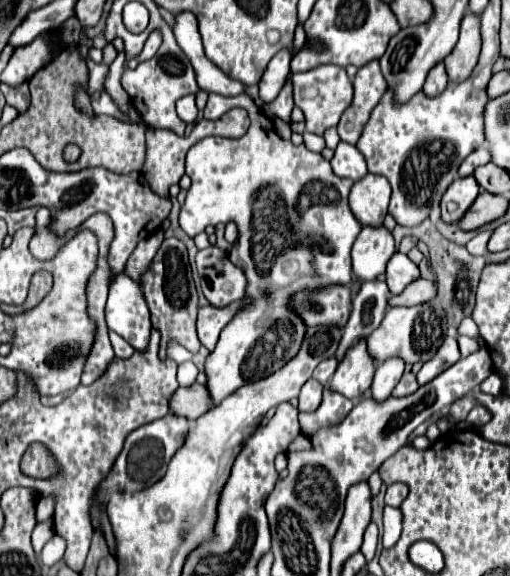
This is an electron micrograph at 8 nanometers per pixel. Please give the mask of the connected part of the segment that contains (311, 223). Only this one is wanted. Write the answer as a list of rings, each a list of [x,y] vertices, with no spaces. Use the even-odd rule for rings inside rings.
[[[209,93],[205,119],[219,119],[223,113],[227,113],[233,107],[249,109],[249,119],[251,119],[249,131],[239,139],[205,137],[197,145],[193,145],[193,149],[189,149],[187,175],[191,177],[193,183],[191,183],[191,189],[187,191],[187,199],[179,213],[179,225],[189,237],[199,235],[205,230],[206,225],[215,226],[219,223],[227,224],[227,221],[235,221],[239,227],[239,239],[233,245],[228,257],[231,263],[237,263],[237,267],[243,269],[247,277],[245,299],[249,299],[249,303],[237,311],[231,323],[227,323],[227,327],[221,331],[217,347],[211,351],[211,355],[205,361],[207,387],[211,391],[211,399],[215,405],[219,405],[225,397],[229,397],[241,385],[273,375],[299,353],[301,343],[305,339],[307,325],[289,307],[293,295],[297,295],[299,291],[313,291],[329,285],[349,285],[351,283],[351,247],[361,231],[361,225],[353,217],[347,201],[353,181],[333,175],[331,163],[325,161],[321,153],[313,153],[305,145],[293,145],[291,141],[281,139],[273,129],[273,121],[251,101],[249,95],[241,93],[237,97],[221,97],[217,93]],[[277,321],[285,321],[289,325],[293,323],[293,333],[277,333],[279,331]]]

